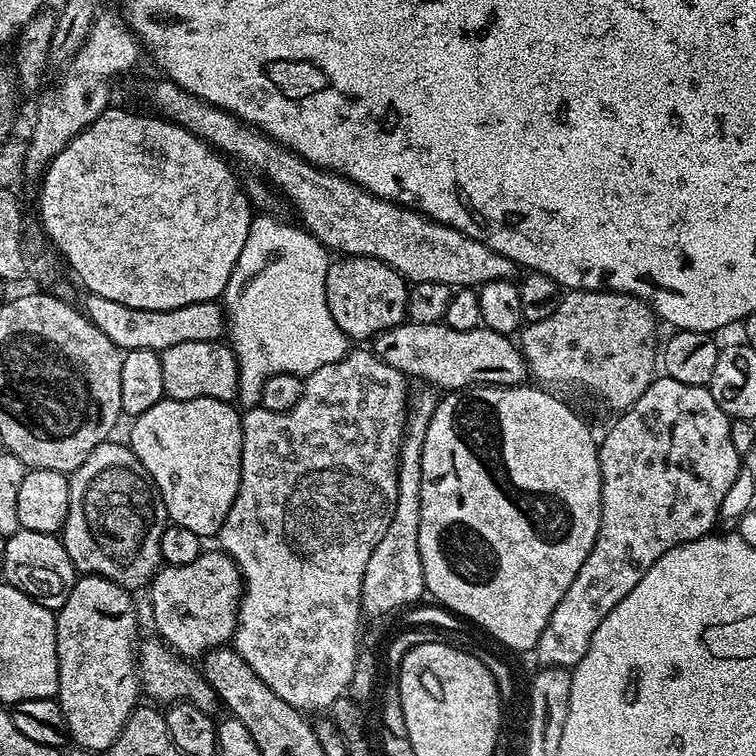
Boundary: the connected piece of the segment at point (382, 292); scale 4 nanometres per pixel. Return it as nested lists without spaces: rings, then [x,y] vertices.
[[[344,256],[329,263],[326,274],[326,302],[334,322],[353,341],[371,341],[387,328],[403,324],[408,315],[409,281],[372,256]]]

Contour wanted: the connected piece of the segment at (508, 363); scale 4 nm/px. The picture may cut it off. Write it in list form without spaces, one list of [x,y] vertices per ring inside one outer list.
[[[440,323],[440,348],[436,348],[436,372],[430,384],[444,392],[464,391],[465,388],[482,384],[512,387],[523,383],[528,376],[527,364],[519,345],[505,333],[492,331],[483,326],[474,330],[458,331]]]

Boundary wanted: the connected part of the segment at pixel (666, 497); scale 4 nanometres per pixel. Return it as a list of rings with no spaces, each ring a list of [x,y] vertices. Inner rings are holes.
[[[667,374],[657,375],[652,384],[646,386],[646,394],[642,394],[642,398],[638,398],[638,402],[634,402],[634,406],[619,413],[615,419],[612,429],[605,434],[604,440],[602,436],[598,444],[600,450],[600,533],[586,558],[586,562],[582,562],[582,570],[578,570],[574,582],[570,582],[570,590],[566,590],[562,602],[558,602],[548,623],[546,633],[546,644],[552,647],[553,654],[561,656],[562,659],[569,660],[569,662],[575,662],[583,656],[584,650],[587,648],[594,630],[598,630],[602,618],[606,618],[606,614],[610,614],[610,610],[614,610],[614,606],[618,606],[618,602],[622,602],[622,598],[626,598],[626,594],[630,594],[630,590],[634,590],[634,586],[638,586],[638,582],[646,574],[646,570],[650,570],[650,566],[654,566],[654,562],[658,562],[658,558],[662,558],[662,554],[666,554],[671,548],[677,548],[679,544],[685,544],[691,540],[701,540],[702,537],[709,535],[715,529],[712,527],[715,526],[716,519],[720,516],[720,507],[723,506],[728,491],[735,486],[736,475],[739,472],[741,475],[742,472],[742,457],[738,454],[738,450],[734,450],[734,442],[730,442],[732,420],[720,409],[718,402],[714,402],[712,393],[707,387],[690,386],[686,382],[678,382],[674,378],[670,378]]]

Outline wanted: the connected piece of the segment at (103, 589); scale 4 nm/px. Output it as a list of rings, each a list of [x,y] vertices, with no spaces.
[[[81,575],[64,605],[55,613],[56,649],[60,659],[60,709],[68,723],[71,743],[77,749],[88,749],[94,753],[106,750],[118,739],[131,712],[137,708],[139,696],[142,696],[133,593],[123,583],[104,576]]]

